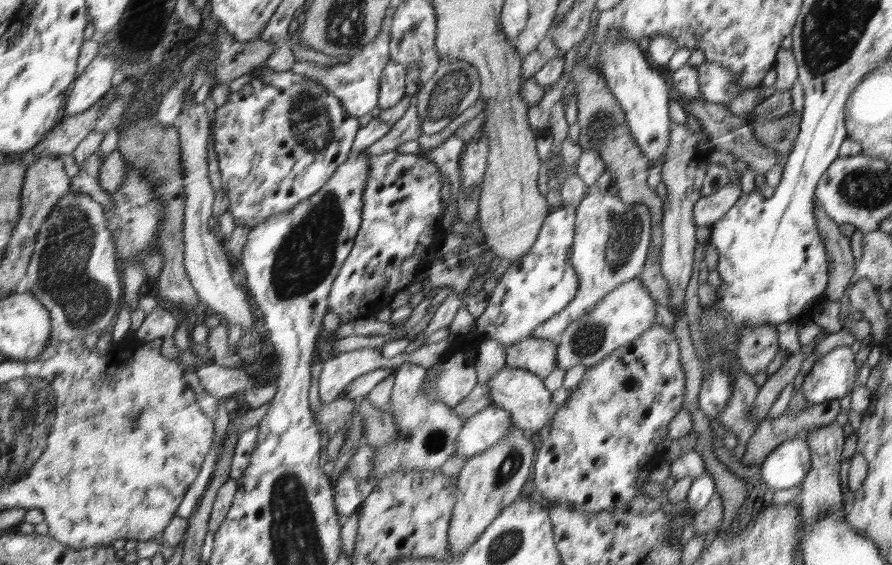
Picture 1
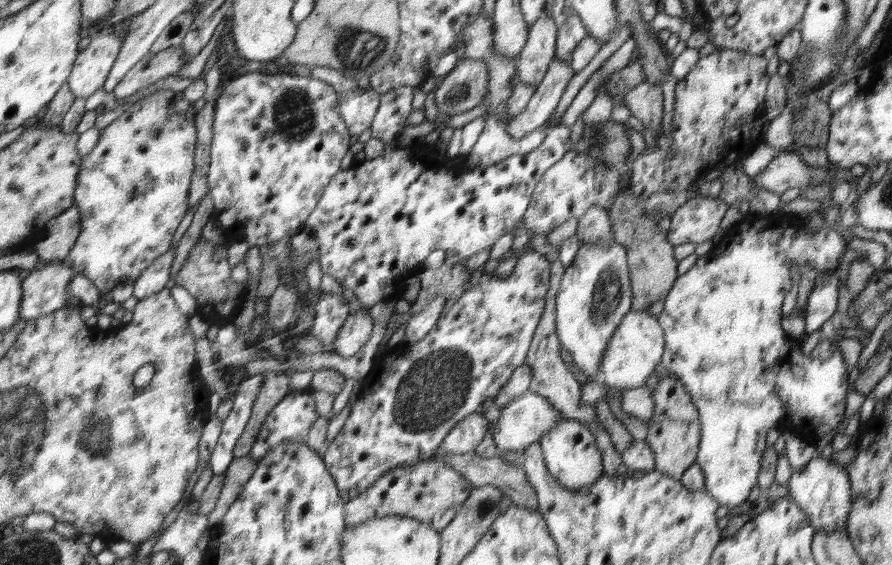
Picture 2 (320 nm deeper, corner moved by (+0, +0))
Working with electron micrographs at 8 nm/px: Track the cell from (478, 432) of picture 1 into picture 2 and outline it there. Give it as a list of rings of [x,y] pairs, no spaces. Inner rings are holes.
[[[528,390],[500,410],[497,423],[490,425],[490,436],[495,440],[498,451],[518,451],[522,454],[552,430],[559,420],[563,420],[563,415],[544,396]]]

